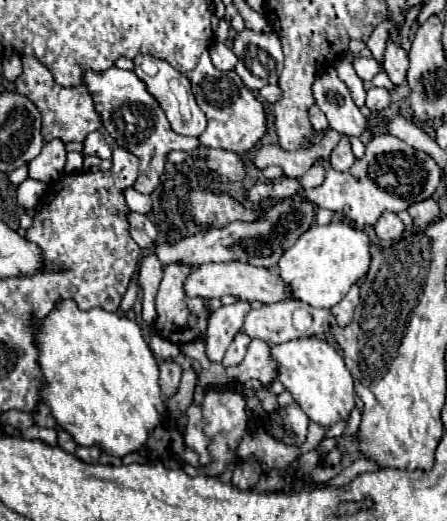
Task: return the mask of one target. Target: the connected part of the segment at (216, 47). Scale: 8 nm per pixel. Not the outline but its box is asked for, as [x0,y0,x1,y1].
[210,42,236,70]

